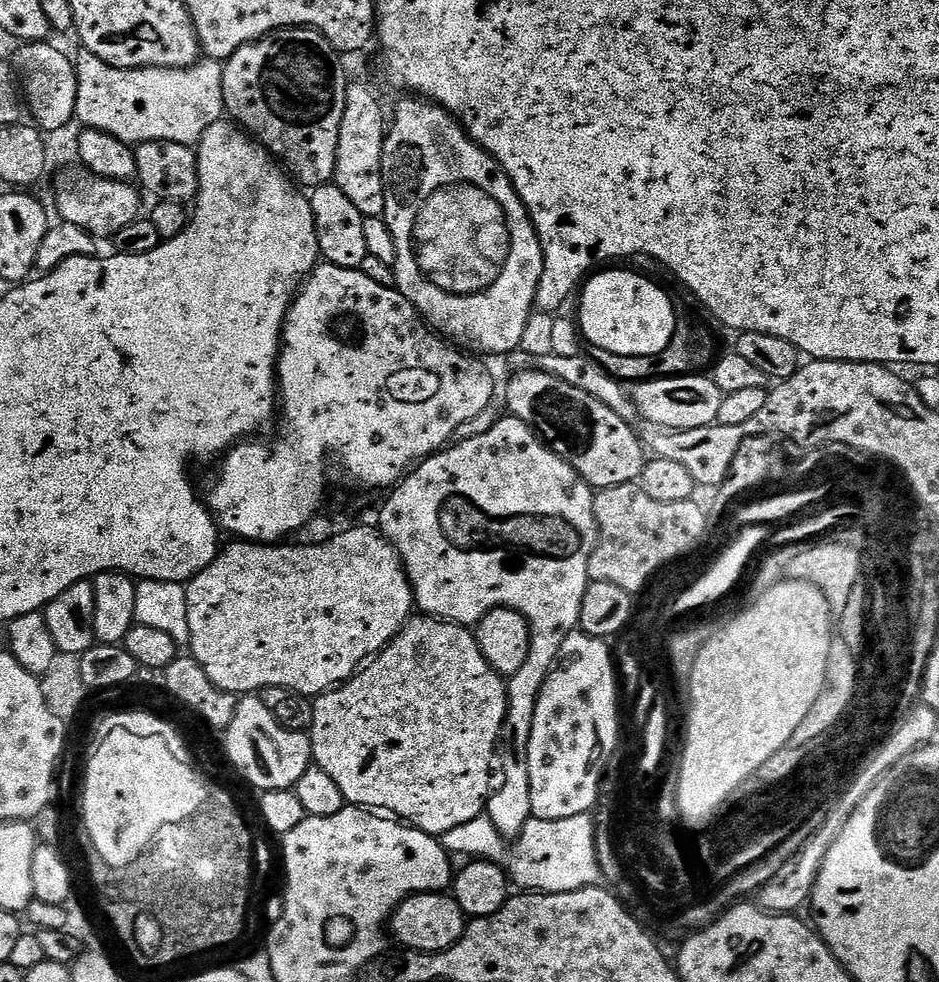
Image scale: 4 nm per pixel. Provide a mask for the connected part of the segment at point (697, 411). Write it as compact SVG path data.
M687 374L669 376L667 379L652 379L637 383L631 389L630 399L637 412L649 424L675 431L694 430L716 423L718 406L722 399L720 387L715 379Z

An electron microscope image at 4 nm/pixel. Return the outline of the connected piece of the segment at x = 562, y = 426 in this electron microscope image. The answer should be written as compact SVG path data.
M520 370L515 375L504 392L507 411L533 428L554 454L568 461L581 474L612 472L620 459L628 460L628 472L614 476L615 483L639 481L646 463L646 449L640 443L636 429L622 422L622 418L618 418L610 406L602 406L598 398L590 398L590 394L570 386L570 382L554 378L554 374Z

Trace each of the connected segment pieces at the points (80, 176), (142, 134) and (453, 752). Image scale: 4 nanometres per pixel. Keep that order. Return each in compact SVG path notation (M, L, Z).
M87 170L79 171L65 174L64 185L56 196L56 208L60 211L59 219L63 223L73 224L74 227L81 228L95 238L101 236L114 238L122 229L138 219L141 215L141 193L131 183L107 180Z
M83 50L77 52L74 56L77 74L75 115L79 122L84 123L85 129L96 128L133 146L166 142L195 145L200 135L225 115L222 94L224 70L219 63L198 62L190 68L115 68L94 54Z
M420 614L409 620L404 629L383 650L377 652L367 667L357 672L348 683L315 697L310 725L312 759L315 767L326 770L326 774L334 778L338 790L342 790L345 801L349 805L365 810L375 810L380 814L391 814L395 819L411 824L413 828L421 828L423 832L440 838L444 833L454 830L454 826L462 826L462 822L470 822L485 811L496 743L500 741L500 731L504 725L507 709L508 686L505 677L498 675L490 666L490 662L486 662L475 635L465 625Z

